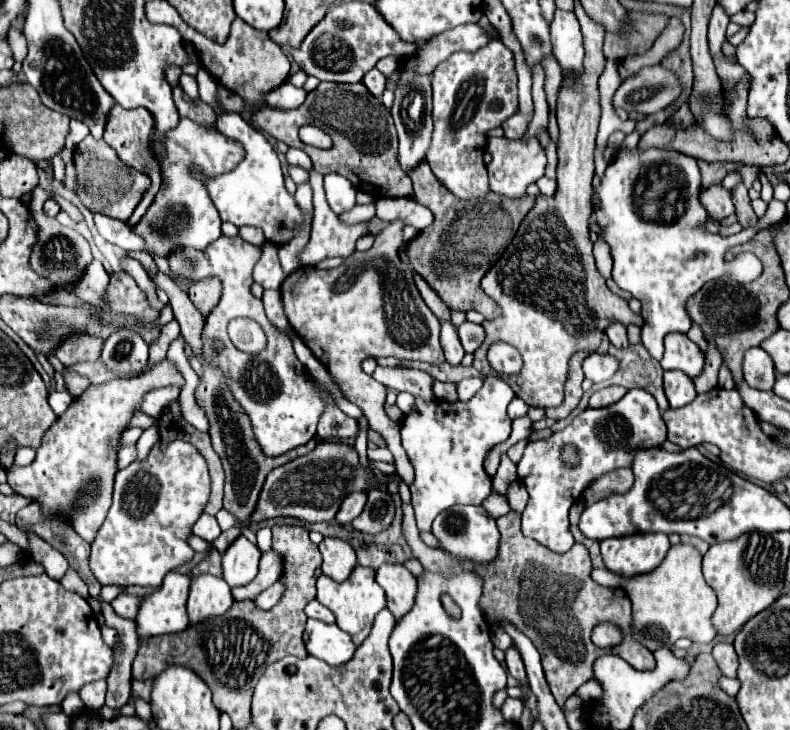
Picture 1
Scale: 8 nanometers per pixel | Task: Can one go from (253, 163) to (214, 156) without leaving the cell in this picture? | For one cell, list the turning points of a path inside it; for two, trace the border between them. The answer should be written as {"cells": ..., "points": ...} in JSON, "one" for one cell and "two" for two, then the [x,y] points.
{"cells":"two","points":[[237,141],[242,143],[246,151],[242,163],[231,172],[207,175]]}

